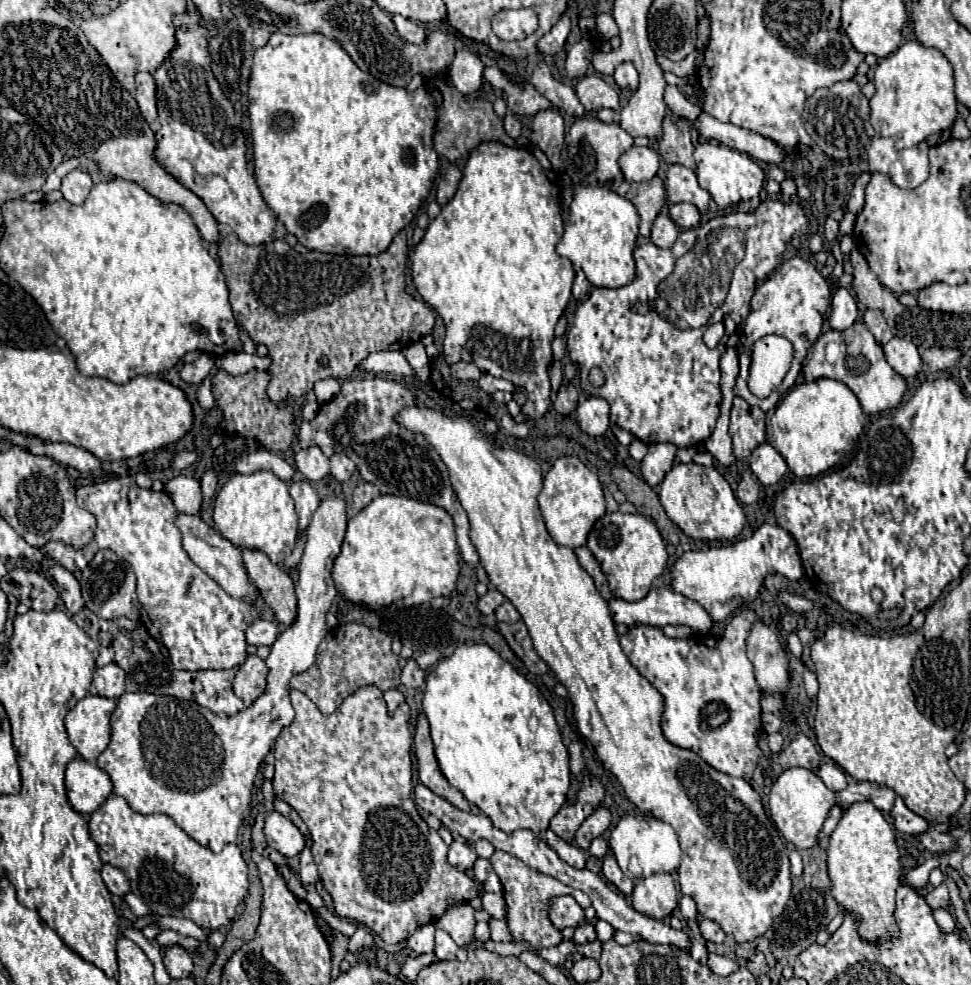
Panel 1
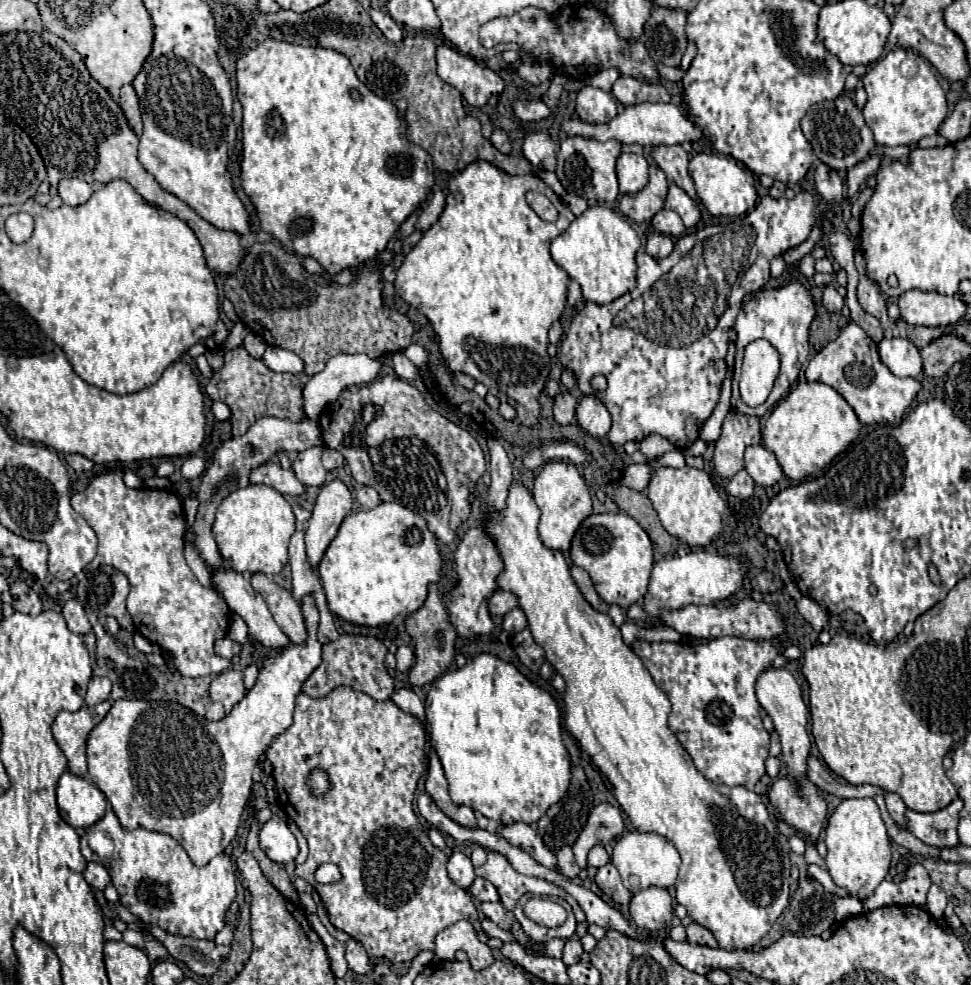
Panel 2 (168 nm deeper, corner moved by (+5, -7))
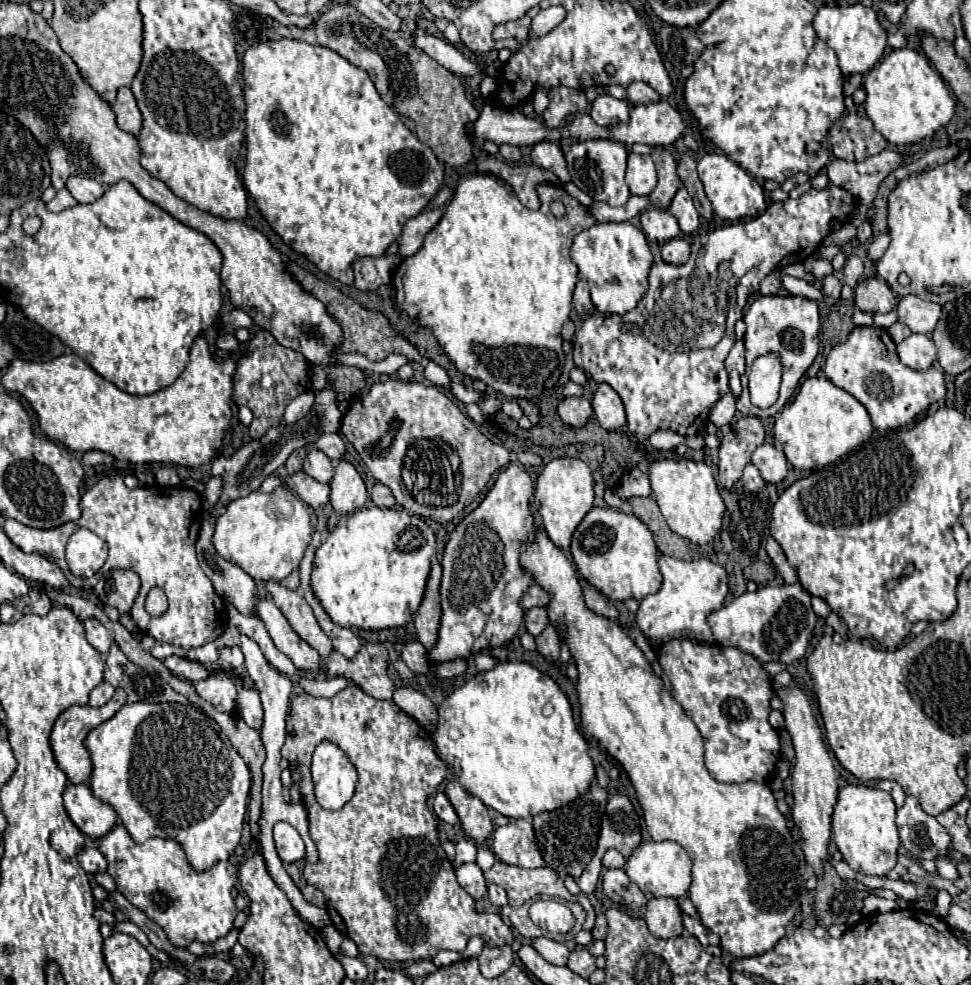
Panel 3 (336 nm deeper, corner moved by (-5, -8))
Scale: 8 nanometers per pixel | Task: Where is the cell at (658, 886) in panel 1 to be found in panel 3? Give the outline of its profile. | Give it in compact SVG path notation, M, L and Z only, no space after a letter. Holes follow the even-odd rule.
M650 898L644 920L656 938L676 938L682 934L682 910L676 898Z

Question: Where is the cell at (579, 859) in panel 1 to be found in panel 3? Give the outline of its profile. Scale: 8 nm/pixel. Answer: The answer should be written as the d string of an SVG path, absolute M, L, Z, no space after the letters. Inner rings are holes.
M510 820L506 826L498 826L492 834L494 854L498 860L522 868L544 866L542 854L534 840L534 828L528 820Z

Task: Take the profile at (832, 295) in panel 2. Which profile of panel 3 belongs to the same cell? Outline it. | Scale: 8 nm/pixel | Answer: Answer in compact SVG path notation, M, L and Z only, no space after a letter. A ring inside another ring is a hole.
M826 276L824 278L824 294L830 296L830 298L840 298L840 290L842 290L842 282L836 278L836 276Z

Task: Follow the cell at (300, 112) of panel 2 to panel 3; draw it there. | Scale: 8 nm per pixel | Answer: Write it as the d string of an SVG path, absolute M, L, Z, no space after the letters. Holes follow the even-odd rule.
M270 40L258 46L250 46L242 58L242 78L244 78L244 100L246 100L246 166L242 174L242 182L248 190L248 194L256 200L258 210L264 214L268 224L274 228L274 232L296 252L304 254L308 260L312 260L322 272L328 276L350 284L352 276L352 264L356 258L362 256L382 256L386 248L398 240L402 234L402 226L406 220L420 214L420 210L438 194L438 190L444 184L444 164L436 158L430 146L422 144L414 132L410 132L404 122L400 120L400 114L394 112L376 92L370 76L366 70L350 64L346 58L342 58L338 52L324 48L324 46L312 46L302 40Z

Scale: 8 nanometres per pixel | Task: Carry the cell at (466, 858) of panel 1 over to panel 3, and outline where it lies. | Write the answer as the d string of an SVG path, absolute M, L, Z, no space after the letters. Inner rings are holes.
M462 864L456 868L456 878L458 884L472 896L472 898L482 898L486 894L486 882L482 876L482 870L478 864Z

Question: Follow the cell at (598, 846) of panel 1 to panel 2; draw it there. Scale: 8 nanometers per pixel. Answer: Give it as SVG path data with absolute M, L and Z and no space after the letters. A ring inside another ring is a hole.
M596 845L596 847L590 849L590 853L588 853L588 865L592 865L592 867L602 867L602 865L606 865L608 861L610 861L610 855L608 855L608 851L606 851L602 845Z

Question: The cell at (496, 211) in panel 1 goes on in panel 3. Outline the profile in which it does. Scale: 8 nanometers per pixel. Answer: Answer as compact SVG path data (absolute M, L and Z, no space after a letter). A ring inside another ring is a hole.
M494 174L462 176L444 218L426 234L422 248L414 256L404 258L394 274L398 306L434 330L436 340L462 374L482 380L506 398L526 400L534 400L546 388L552 388L562 374L560 328L570 318L578 274L568 250L574 234L588 224L588 210L568 196L564 188L540 184L536 190L542 206L532 212L522 206L506 180ZM552 200L564 202L564 218L558 220L550 214L548 206Z

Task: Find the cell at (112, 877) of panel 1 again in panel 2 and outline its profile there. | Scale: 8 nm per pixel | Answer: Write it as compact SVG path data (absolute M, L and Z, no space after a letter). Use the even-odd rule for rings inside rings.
M90 861L90 863L86 865L86 869L84 869L84 879L86 879L92 887L96 887L96 889L104 889L104 887L110 883L106 867L104 867L102 863L92 863L92 861Z

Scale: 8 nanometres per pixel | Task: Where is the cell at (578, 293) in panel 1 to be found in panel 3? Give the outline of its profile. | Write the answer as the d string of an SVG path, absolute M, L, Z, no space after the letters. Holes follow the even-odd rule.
M578 280L578 284L576 284L574 308L578 314L592 314L594 312L594 304L590 300L590 290L588 290L586 280Z

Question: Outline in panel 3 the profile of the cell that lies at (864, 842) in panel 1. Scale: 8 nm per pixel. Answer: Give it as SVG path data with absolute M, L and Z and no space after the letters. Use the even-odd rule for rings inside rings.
M842 786L832 814L832 840L852 870L866 876L886 876L896 866L896 852L900 846L892 796L884 790L872 790L866 786Z

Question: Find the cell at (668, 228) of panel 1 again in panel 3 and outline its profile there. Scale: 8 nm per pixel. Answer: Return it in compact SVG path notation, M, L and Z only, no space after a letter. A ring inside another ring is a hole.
M672 238L662 246L662 258L668 264L684 264L690 256L690 242L684 238Z

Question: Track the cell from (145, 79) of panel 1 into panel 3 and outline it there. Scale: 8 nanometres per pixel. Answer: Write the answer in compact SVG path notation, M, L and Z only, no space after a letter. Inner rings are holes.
M120 88L118 98L114 102L114 112L118 116L118 126L128 132L138 136L142 130L142 114L138 108L138 102L134 100L134 94L130 88Z

